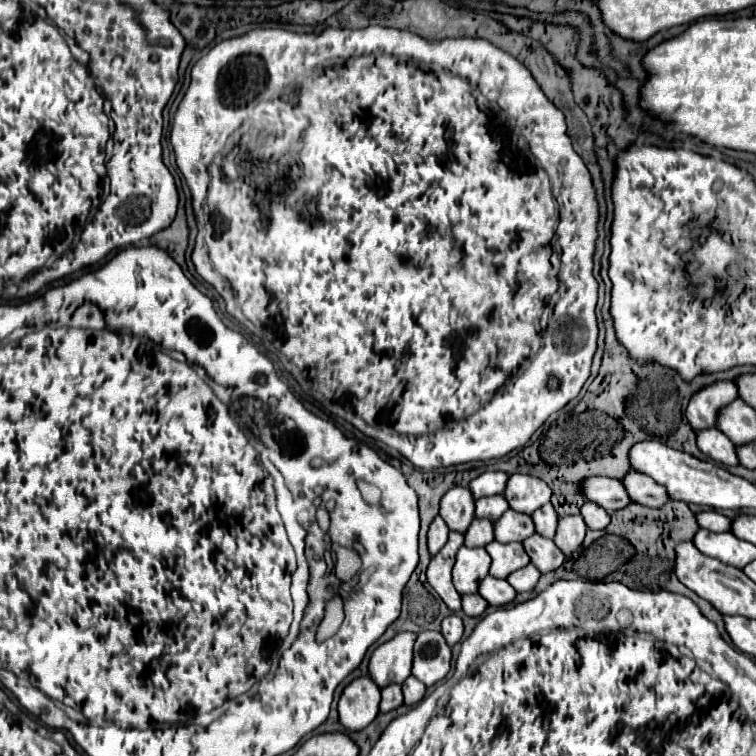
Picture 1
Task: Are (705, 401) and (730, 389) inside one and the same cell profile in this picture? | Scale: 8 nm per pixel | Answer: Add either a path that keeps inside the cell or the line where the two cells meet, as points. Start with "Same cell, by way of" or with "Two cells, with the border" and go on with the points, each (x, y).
Same cell, by way of (714, 392)

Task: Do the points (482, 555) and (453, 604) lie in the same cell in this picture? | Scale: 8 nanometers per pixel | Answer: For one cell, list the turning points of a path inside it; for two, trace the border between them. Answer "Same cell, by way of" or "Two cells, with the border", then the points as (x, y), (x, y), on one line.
Two cells, with the border (461, 595), (457, 593), (456, 588), (454, 588), (454, 584), (452, 584), (452, 570), (455, 564), (456, 554), (458, 553), (458, 550), (464, 545)

